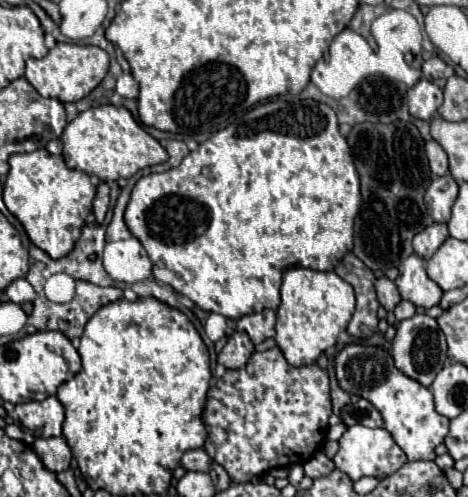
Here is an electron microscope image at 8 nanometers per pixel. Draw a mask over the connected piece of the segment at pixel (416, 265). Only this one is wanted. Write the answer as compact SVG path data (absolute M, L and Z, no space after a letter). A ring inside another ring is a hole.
M418 255L406 257L400 267L400 275L396 277L396 287L400 297L414 303L416 307L430 309L440 303L442 289L426 275L426 261Z

